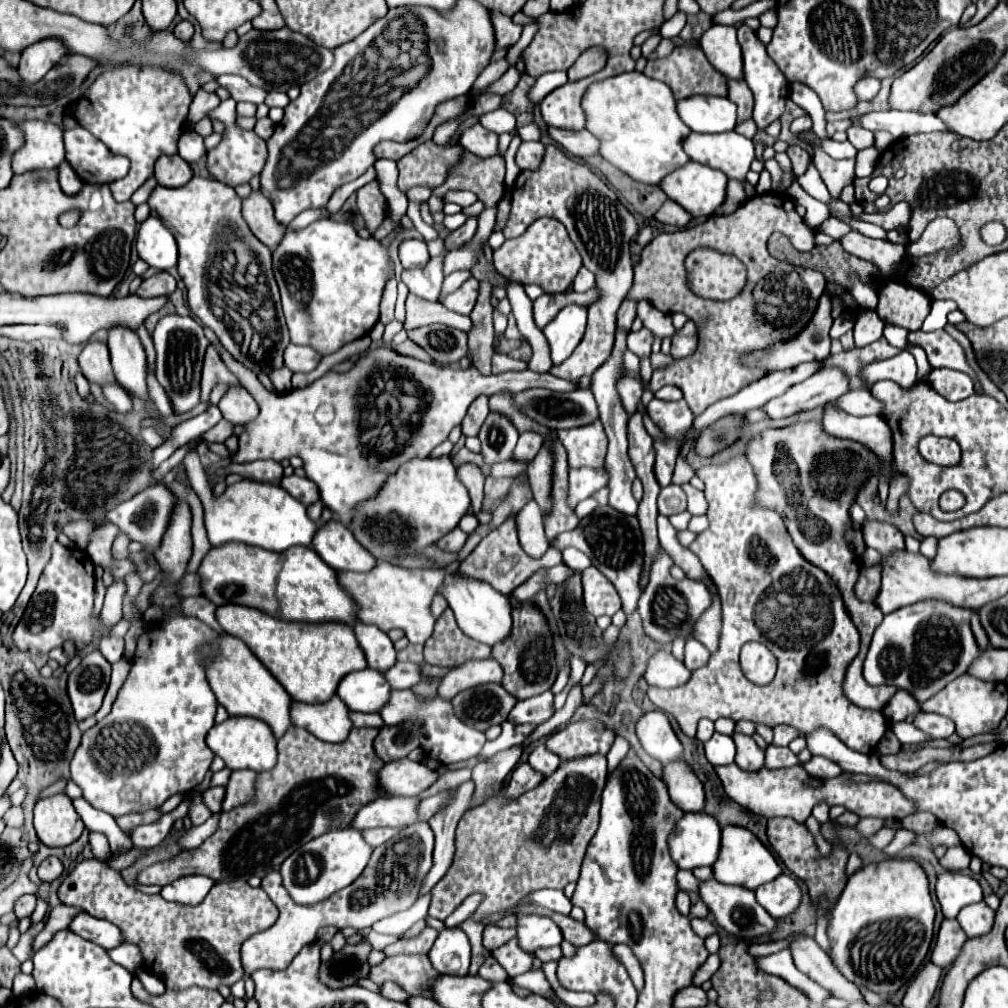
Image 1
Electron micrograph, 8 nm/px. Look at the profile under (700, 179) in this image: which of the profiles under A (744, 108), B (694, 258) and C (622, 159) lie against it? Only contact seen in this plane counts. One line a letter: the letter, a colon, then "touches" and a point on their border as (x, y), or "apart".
A: apart
B: apart
C: touches (673, 171)

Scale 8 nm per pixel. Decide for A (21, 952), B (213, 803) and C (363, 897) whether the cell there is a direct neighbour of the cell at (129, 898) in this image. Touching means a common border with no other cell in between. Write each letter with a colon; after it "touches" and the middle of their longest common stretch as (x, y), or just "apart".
A: apart
B: apart
C: touches (261, 930)

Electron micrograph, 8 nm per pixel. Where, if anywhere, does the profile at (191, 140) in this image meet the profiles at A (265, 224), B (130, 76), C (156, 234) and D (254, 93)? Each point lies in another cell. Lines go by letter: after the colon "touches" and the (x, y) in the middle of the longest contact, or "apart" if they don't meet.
A: apart
B: touches (177, 142)
C: apart
D: apart

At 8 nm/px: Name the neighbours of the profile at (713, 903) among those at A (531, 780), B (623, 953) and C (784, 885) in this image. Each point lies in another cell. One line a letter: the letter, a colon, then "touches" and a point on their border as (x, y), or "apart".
A: apart
B: apart
C: touches (762, 907)

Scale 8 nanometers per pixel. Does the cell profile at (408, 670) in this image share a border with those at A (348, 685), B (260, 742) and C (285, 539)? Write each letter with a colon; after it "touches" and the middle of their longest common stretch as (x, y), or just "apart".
A: touches (386, 680)
B: apart
C: apart

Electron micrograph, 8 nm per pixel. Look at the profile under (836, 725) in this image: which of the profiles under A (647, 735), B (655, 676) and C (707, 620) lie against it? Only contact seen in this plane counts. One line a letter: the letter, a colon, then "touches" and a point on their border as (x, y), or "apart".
A: touches (663, 711)
B: touches (672, 687)
C: touches (720, 624)

